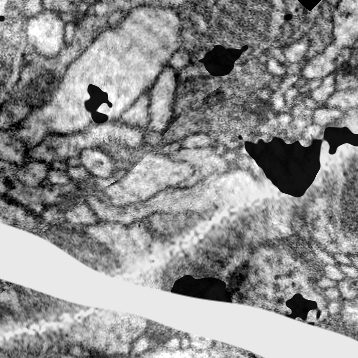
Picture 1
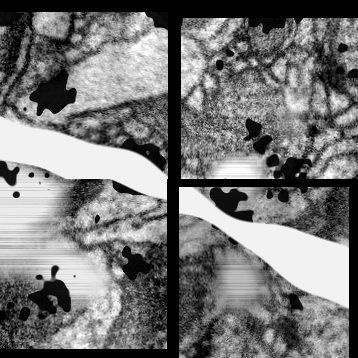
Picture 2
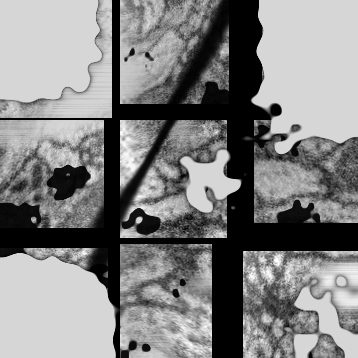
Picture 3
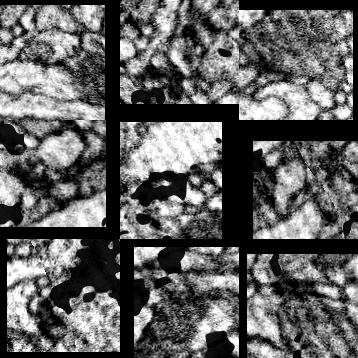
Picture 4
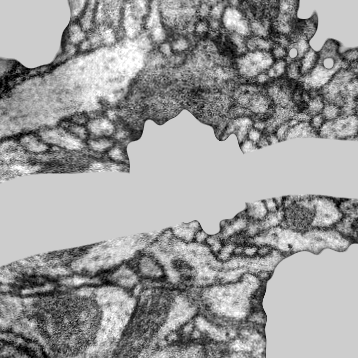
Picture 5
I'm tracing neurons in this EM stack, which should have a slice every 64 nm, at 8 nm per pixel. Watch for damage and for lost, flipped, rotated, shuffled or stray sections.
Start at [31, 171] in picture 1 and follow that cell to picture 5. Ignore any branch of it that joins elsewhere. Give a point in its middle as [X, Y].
[30, 142]

